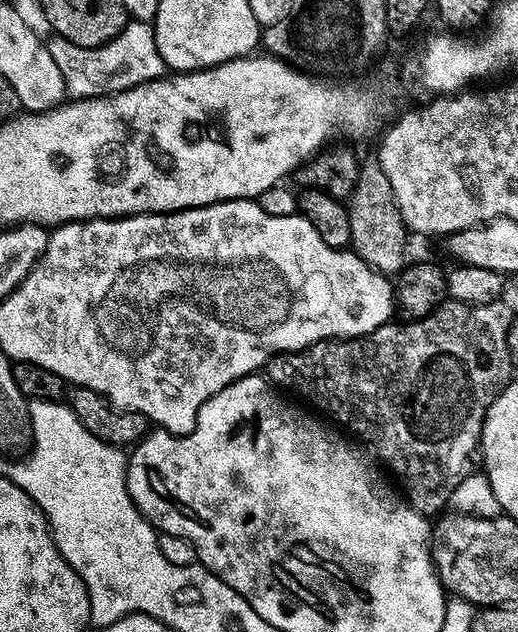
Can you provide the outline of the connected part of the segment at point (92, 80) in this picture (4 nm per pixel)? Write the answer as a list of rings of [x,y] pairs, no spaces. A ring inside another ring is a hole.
[[[131,20],[117,38],[99,48],[82,48],[69,42],[64,36],[52,35],[46,41],[57,70],[65,78],[67,96],[75,100],[91,100],[94,96],[114,96],[138,84],[158,80],[168,71],[166,62],[161,58],[155,41],[155,29],[142,20]]]

